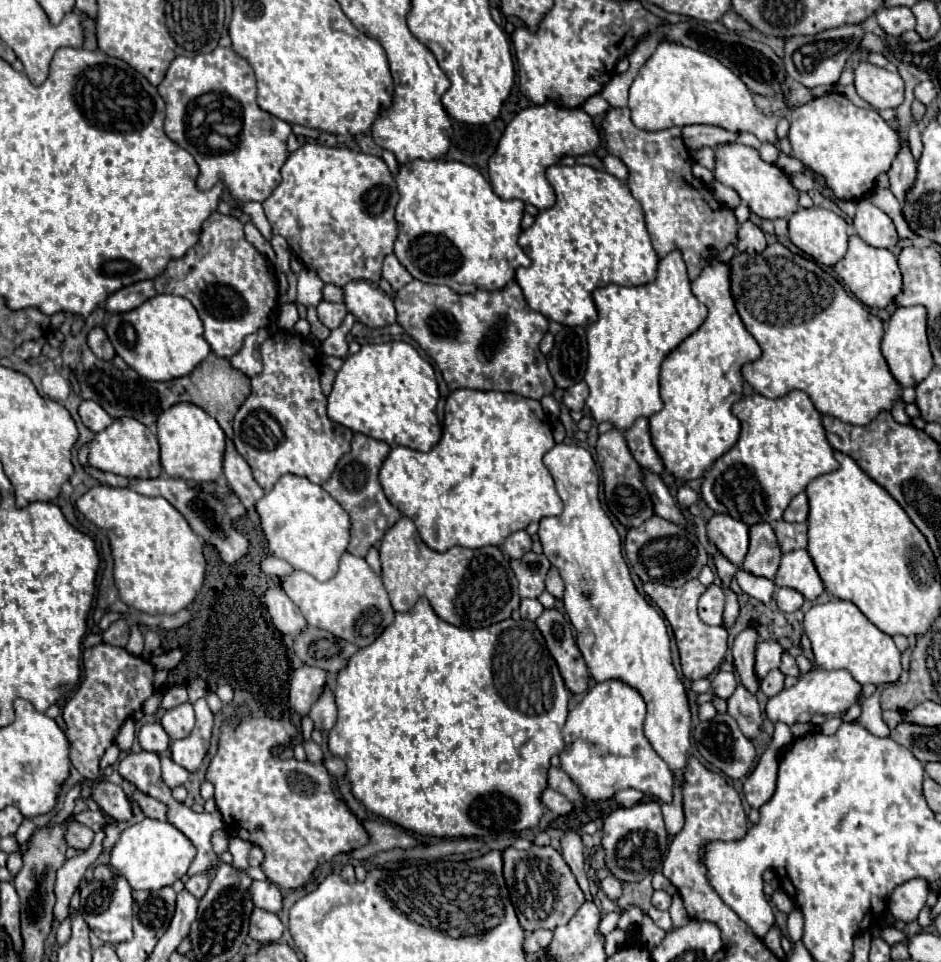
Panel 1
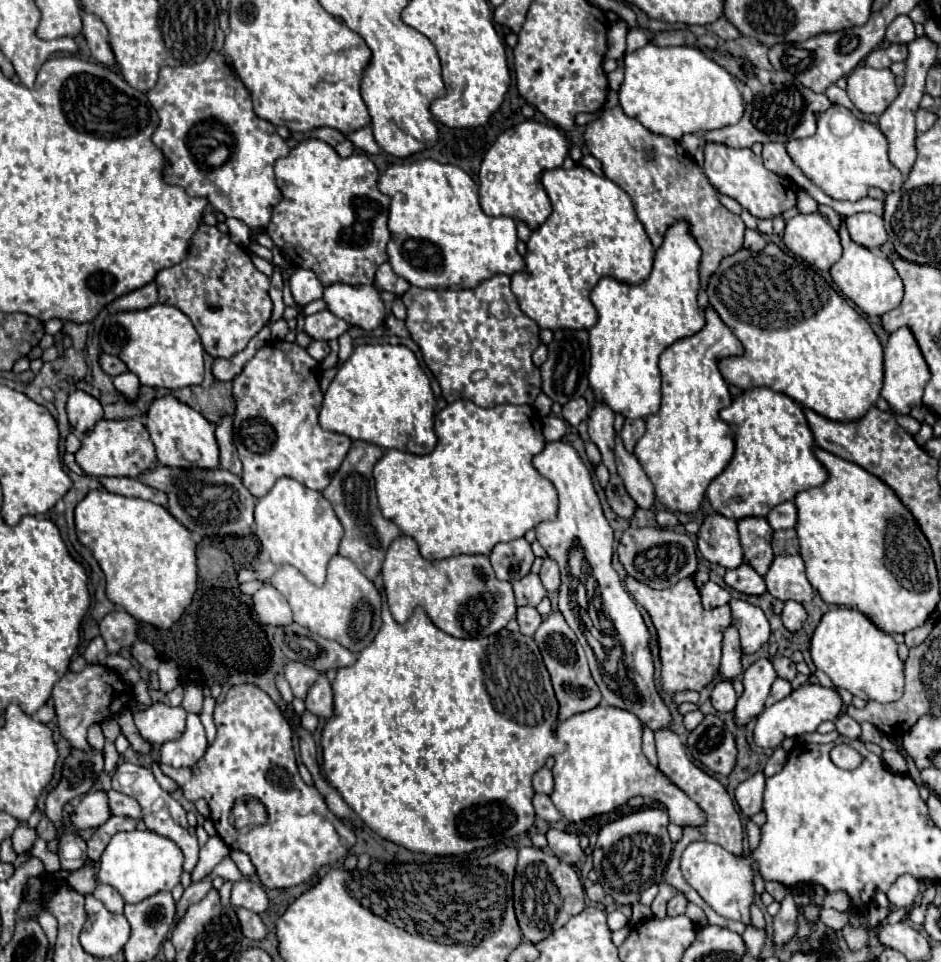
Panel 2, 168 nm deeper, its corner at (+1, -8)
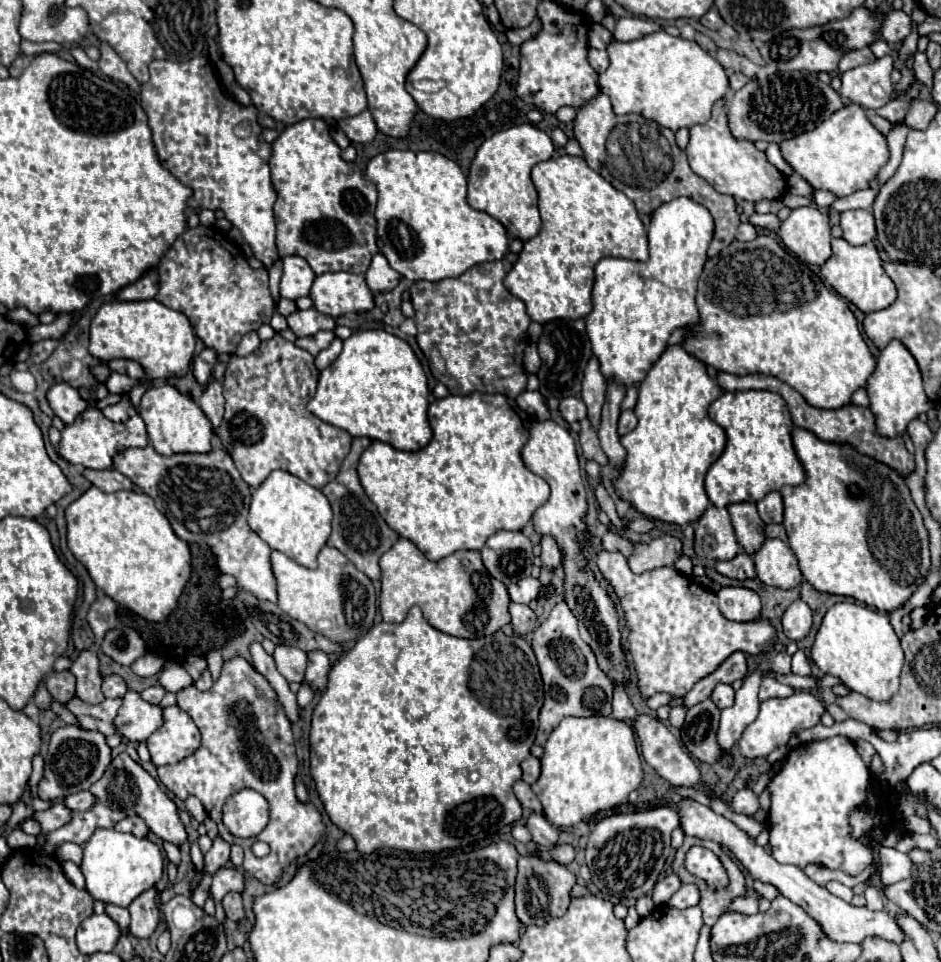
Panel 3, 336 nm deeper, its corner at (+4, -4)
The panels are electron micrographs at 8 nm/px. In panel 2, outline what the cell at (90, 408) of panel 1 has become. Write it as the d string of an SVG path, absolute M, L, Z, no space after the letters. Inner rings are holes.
M73 392L67 400L67 414L69 422L79 432L91 432L99 420L103 420L103 408L101 404L89 396L87 392Z

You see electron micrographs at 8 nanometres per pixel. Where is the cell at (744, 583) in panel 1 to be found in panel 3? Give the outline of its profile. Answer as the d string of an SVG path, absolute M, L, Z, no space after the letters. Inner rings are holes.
M738 554L732 560L726 562L718 562L716 570L728 578L736 578L736 580L746 580L746 578L754 578L756 570L754 570L754 562L748 554Z

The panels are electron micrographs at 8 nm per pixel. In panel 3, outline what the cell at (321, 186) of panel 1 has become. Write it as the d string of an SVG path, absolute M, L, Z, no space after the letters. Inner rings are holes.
M320 118L300 120L286 126L272 142L272 188L276 190L274 216L276 216L276 246L280 256L302 256L316 274L324 272L354 272L364 274L370 266L372 256L378 252L376 246L376 186L364 178L356 164L340 158L340 146L330 136L330 124Z

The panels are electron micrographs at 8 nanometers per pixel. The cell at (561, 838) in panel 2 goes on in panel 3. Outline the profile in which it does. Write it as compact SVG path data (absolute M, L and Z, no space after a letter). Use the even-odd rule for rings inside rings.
M532 812L526 820L526 828L532 840L542 848L552 848L558 842L558 828L554 828L542 814Z

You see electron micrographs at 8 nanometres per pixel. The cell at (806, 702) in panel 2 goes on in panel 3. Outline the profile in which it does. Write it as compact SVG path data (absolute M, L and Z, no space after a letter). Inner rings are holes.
M794 692L790 698L770 698L770 700L764 700L760 704L760 712L758 712L758 718L746 726L740 742L738 742L738 750L744 758L748 760L754 760L754 758L766 758L772 750L788 744L790 736L792 734L798 734L806 728L812 728L820 722L820 716L824 714L824 704L814 698L812 694L808 692Z

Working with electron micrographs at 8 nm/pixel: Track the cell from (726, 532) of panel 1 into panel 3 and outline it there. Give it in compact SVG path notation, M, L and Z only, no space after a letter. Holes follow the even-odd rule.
M710 506L698 520L694 550L698 556L714 560L732 560L740 552L726 508Z

